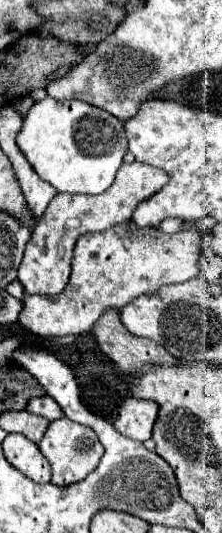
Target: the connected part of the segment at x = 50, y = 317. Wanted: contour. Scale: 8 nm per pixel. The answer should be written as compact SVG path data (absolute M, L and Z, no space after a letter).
M126 221L100 233L86 233L76 241L66 289L56 297L24 295L18 323L40 337L86 333L100 319L104 309L120 309L142 293L156 291L160 285L182 283L196 277L200 271L200 251L198 231L168 235L156 227L138 227L134 221Z

